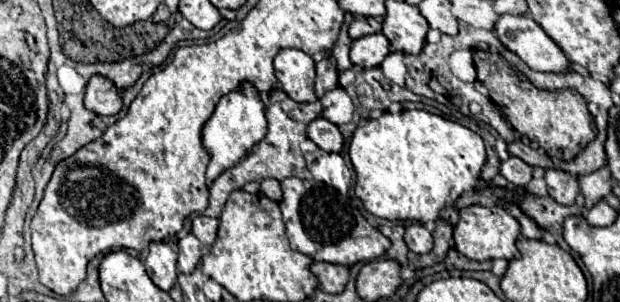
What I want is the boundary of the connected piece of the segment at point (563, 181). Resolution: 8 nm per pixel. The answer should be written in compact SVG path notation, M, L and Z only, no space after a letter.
M548 169L544 179L548 185L548 193L554 201L558 201L562 205L574 205L576 203L576 197L580 195L578 177L572 177L570 173L566 173L562 169Z

